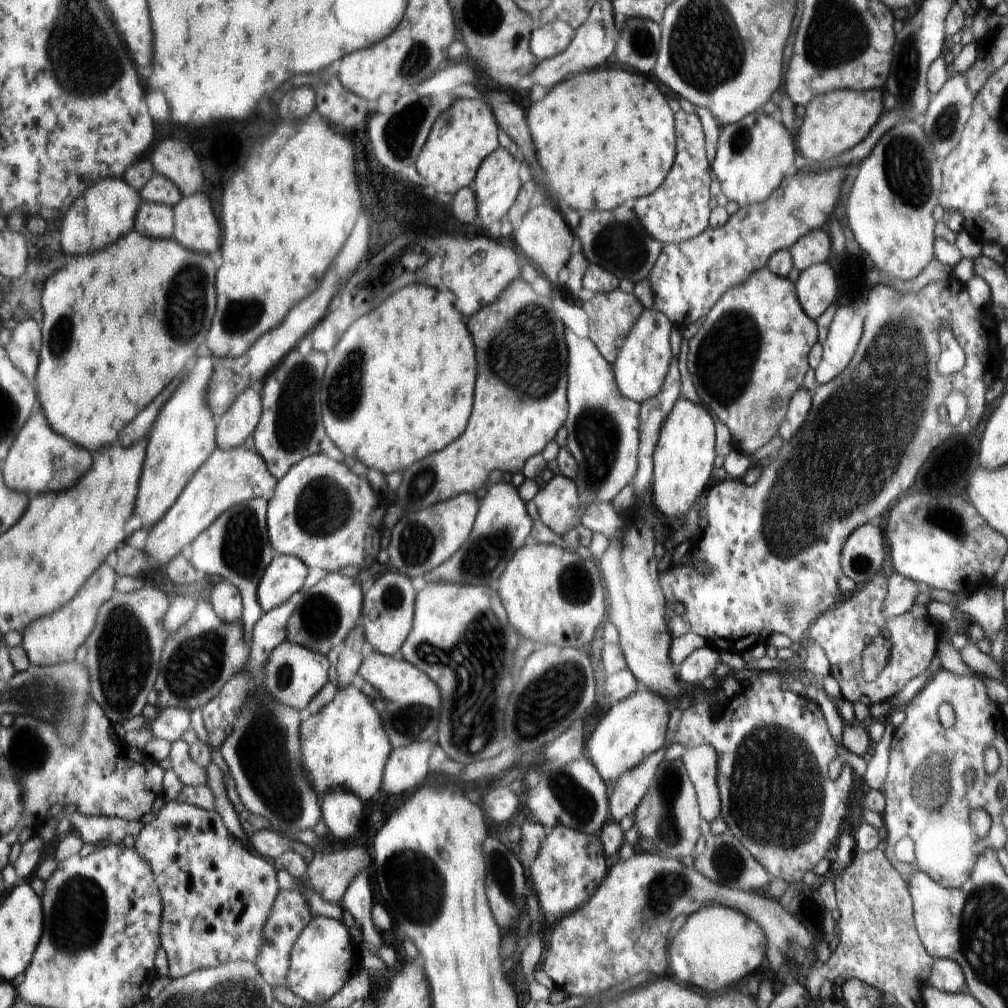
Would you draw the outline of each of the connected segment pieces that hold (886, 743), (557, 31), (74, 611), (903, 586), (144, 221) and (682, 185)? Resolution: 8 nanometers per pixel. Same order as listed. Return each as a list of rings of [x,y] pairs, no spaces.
[[[886,721],[886,732],[875,746],[873,746],[872,758],[867,764],[865,773],[862,776],[868,788],[882,791],[889,765],[890,745],[895,727]]]
[[[560,20],[539,24],[534,28],[532,34],[530,51],[539,62],[556,57],[570,44],[574,34],[575,31],[570,27],[570,24]]]
[[[106,562],[106,565],[99,568],[81,587],[77,597],[69,605],[54,614],[46,614],[37,621],[30,622],[28,629],[22,634],[21,644],[30,664],[60,665],[75,661],[76,650],[79,646],[85,645],[86,638],[93,633],[98,610],[115,594],[114,580],[116,580],[114,569]]]
[[[892,574],[888,577],[888,590],[886,590],[886,599],[882,600],[882,616],[901,616],[909,613],[912,606],[916,604],[916,597],[922,587],[900,574]]]
[[[142,200],[134,229],[150,238],[173,238],[174,218],[172,207]]]
[[[676,112],[676,155],[670,173],[662,185],[634,204],[634,212],[644,229],[656,241],[678,244],[696,238],[709,228],[711,163],[705,150],[705,136],[700,118],[695,112]]]

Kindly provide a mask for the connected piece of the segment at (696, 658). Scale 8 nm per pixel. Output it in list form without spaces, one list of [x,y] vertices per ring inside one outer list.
[[[707,644],[698,650],[694,650],[682,662],[677,668],[678,678],[692,686],[698,686],[698,684],[701,686],[705,678],[714,675],[720,663],[720,652]]]

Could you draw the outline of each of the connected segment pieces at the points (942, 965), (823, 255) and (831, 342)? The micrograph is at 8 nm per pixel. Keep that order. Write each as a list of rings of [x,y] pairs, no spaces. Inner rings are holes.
[[[934,958],[930,978],[931,986],[946,993],[958,994],[965,987],[965,977],[960,966],[950,958]]]
[[[820,229],[810,230],[789,249],[793,266],[799,271],[810,266],[827,263],[831,238]]]
[[[850,306],[836,310],[822,345],[822,360],[816,366],[817,385],[830,382],[846,369],[862,337],[864,318]]]

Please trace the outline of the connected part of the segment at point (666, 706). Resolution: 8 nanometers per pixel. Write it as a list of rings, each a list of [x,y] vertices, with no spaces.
[[[645,687],[612,705],[588,738],[588,758],[602,772],[604,783],[616,784],[622,774],[630,772],[644,758],[664,747],[670,712],[674,707],[666,698],[652,694]]]

